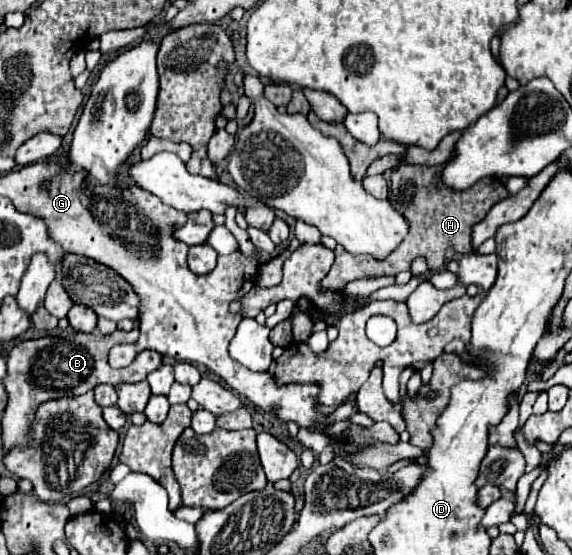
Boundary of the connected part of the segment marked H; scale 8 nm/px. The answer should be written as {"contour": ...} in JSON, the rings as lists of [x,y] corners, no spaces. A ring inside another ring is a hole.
{"contour":[[[400,163],[400,167],[386,171],[384,179],[390,187],[388,201],[408,221],[408,237],[386,259],[374,259],[372,255],[350,255],[346,253],[346,249],[342,249],[342,245],[338,245],[336,261],[322,281],[322,289],[342,289],[346,283],[360,277],[398,275],[400,271],[410,269],[416,255],[424,255],[428,259],[428,267],[436,271],[444,265],[444,251],[448,247],[454,247],[456,253],[472,253],[472,227],[486,217],[492,205],[508,197],[504,183],[496,177],[484,177],[482,181],[476,181],[470,189],[456,191],[438,185],[438,167],[426,165]]]}

